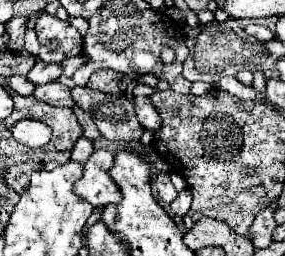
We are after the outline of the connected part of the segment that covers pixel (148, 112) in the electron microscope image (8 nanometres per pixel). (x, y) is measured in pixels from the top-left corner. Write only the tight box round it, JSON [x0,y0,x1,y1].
[135,97,162,131]

